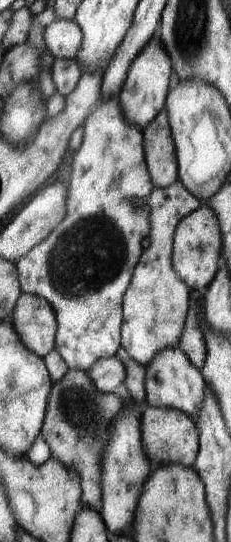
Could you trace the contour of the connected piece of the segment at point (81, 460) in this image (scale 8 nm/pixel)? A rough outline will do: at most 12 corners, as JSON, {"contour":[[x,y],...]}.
{"contour":[[85,371],[50,392],[43,440],[100,512],[102,460],[124,406]]}

